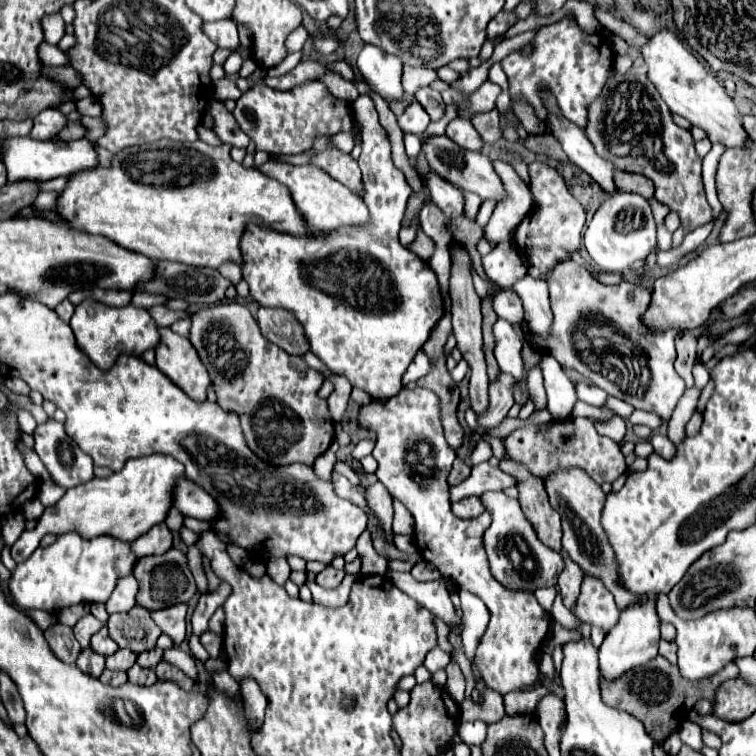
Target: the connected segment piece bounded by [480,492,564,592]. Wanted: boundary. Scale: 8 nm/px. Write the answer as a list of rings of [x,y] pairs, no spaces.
[[[484,492],[480,496],[480,500],[484,504],[484,510],[492,516],[492,524],[484,532],[484,548],[486,548],[494,578],[510,590],[532,592],[532,590],[542,588],[542,586],[544,588],[556,586],[558,576],[564,568],[562,554],[550,550],[548,546],[544,546],[538,540],[532,524],[522,514],[518,500],[508,498],[502,492]]]

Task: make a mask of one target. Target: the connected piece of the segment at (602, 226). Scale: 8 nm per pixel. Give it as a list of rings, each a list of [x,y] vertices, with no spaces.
[[[616,192],[592,216],[586,232],[584,246],[600,272],[624,272],[634,262],[646,260],[656,250],[656,224],[648,200],[638,194]]]

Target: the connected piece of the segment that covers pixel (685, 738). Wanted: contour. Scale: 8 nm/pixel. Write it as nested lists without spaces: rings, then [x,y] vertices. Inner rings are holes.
[[[690,720],[682,722],[682,728],[680,728],[680,740],[682,740],[682,742],[684,742],[686,746],[694,748],[694,750],[702,748],[702,736],[700,736],[700,726],[698,726],[698,724],[694,724],[694,722],[690,722]]]

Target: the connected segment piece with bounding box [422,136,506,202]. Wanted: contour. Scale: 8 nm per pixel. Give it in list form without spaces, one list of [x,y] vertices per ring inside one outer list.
[[[448,136],[430,138],[430,140],[422,146],[422,152],[426,154],[430,168],[432,168],[438,176],[442,176],[442,178],[448,180],[450,184],[454,184],[456,188],[478,194],[478,196],[482,198],[482,202],[484,202],[484,200],[502,202],[502,200],[506,198],[504,186],[502,186],[498,174],[494,172],[490,158],[484,156],[482,152],[470,152],[470,150],[464,150],[464,148],[460,148],[458,144],[454,144]]]

